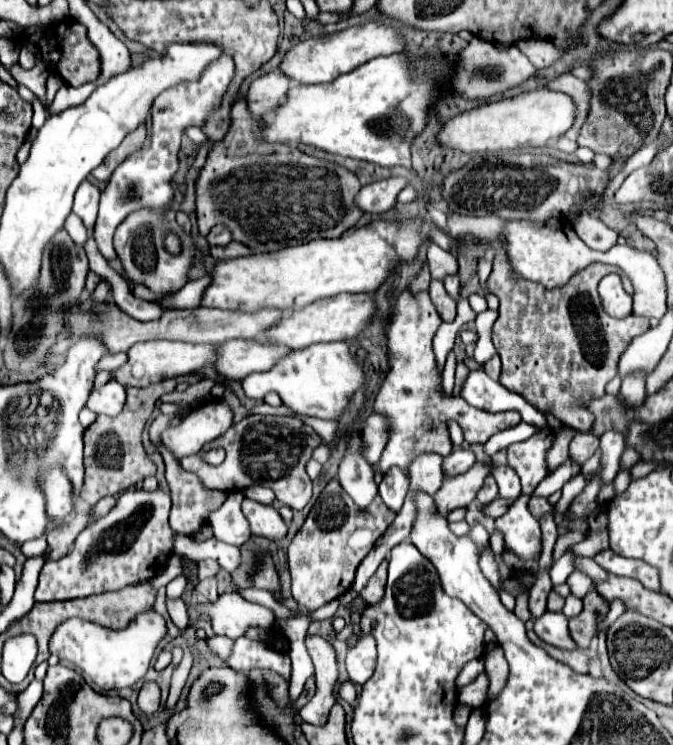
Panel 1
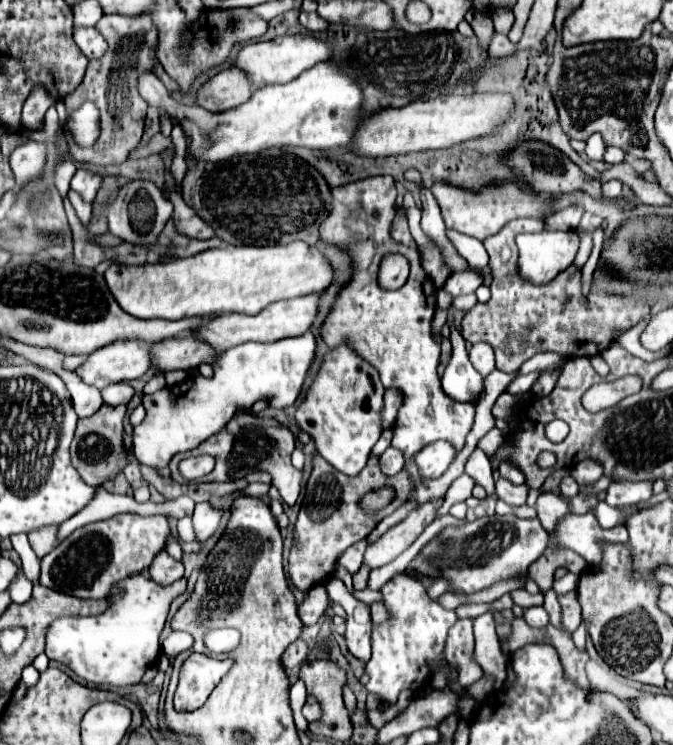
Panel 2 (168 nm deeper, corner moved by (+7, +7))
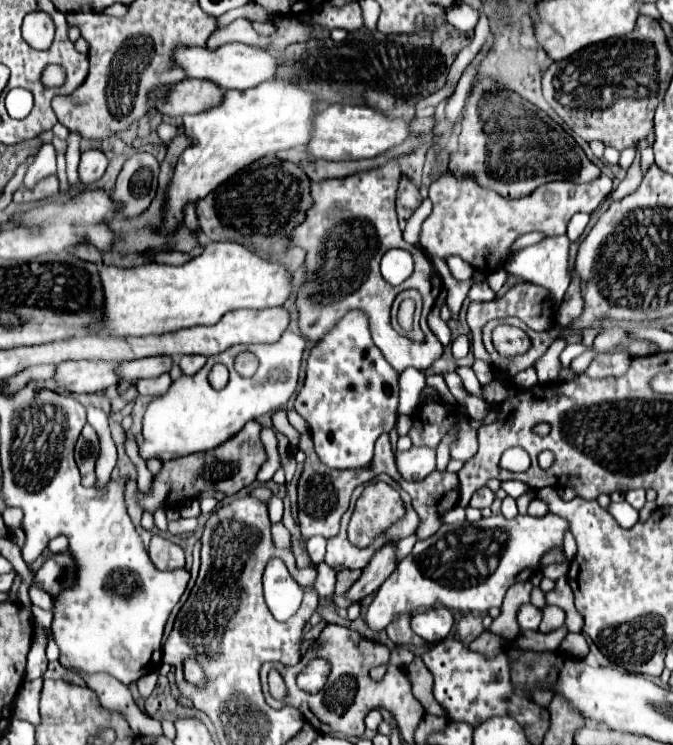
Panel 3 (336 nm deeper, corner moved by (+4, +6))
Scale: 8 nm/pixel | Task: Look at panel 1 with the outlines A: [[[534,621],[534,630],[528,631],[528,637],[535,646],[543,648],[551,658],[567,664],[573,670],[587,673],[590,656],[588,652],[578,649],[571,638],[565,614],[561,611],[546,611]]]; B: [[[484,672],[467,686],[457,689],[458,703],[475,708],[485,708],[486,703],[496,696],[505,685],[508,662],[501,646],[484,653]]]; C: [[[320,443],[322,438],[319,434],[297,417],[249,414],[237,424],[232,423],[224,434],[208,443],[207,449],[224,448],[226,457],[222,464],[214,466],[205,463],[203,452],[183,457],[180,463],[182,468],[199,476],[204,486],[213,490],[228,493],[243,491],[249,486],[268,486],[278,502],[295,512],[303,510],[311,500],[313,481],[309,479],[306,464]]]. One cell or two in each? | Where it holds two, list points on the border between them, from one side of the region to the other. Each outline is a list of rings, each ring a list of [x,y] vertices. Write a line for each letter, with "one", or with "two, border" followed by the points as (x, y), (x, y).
A: two, border (534, 630), (541, 639), (551, 645), (565, 650), (577, 649)
B: two, border (484, 671), (489, 680), (487, 687), (487, 697), (489, 699)
C: one

